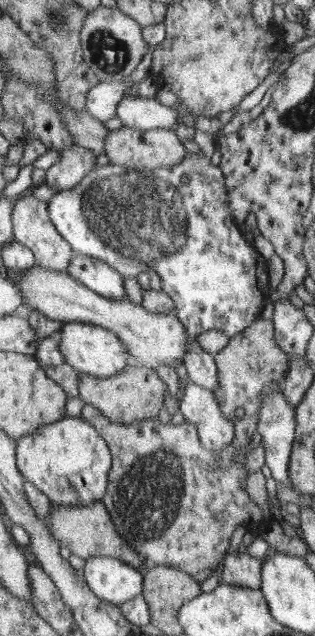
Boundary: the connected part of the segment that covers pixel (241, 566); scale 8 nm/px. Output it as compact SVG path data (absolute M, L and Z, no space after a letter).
M238 549L224 558L222 583L261 590L262 558L251 557L243 549Z

